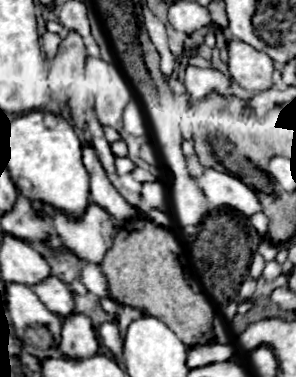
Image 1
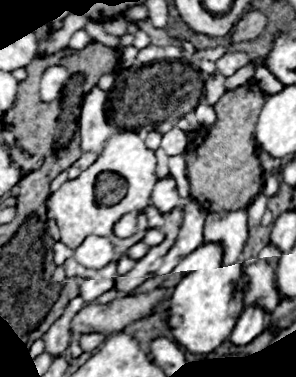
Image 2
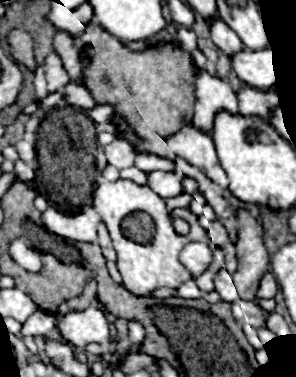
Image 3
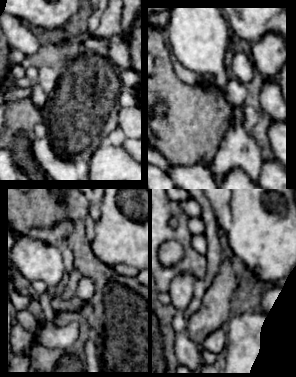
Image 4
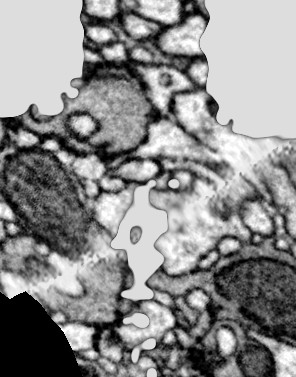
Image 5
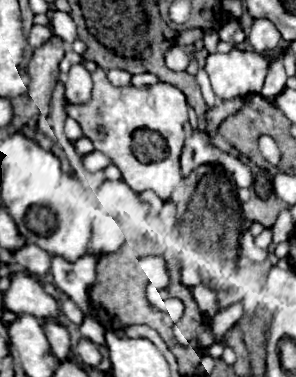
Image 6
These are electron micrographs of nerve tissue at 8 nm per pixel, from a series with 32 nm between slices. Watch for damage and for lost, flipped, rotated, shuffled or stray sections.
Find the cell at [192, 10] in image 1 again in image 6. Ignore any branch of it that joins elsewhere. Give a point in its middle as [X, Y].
[179, 12]

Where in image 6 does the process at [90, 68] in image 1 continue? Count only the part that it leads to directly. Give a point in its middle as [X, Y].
[79, 84]

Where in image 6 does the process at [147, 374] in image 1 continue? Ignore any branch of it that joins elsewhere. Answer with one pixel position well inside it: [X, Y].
[141, 370]

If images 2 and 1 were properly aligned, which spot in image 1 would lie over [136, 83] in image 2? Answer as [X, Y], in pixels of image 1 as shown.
[241, 245]

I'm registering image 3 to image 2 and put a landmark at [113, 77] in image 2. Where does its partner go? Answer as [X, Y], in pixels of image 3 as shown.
[39, 192]

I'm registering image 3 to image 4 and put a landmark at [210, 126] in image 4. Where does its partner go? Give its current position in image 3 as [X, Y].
[179, 82]

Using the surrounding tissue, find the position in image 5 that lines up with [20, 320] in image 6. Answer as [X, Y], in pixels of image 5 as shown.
[175, 14]

